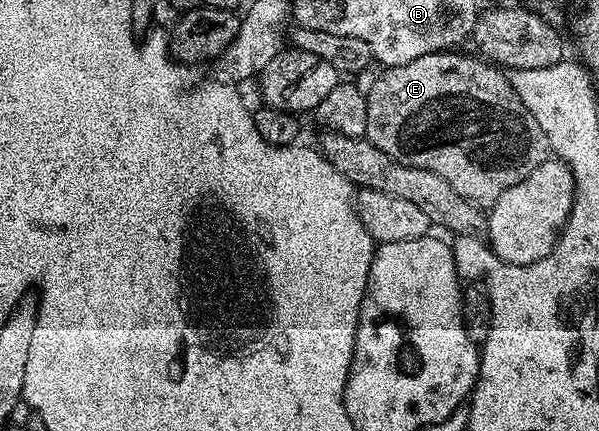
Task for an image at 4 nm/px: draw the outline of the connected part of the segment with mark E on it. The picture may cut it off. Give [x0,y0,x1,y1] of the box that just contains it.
[365,50,551,206]

